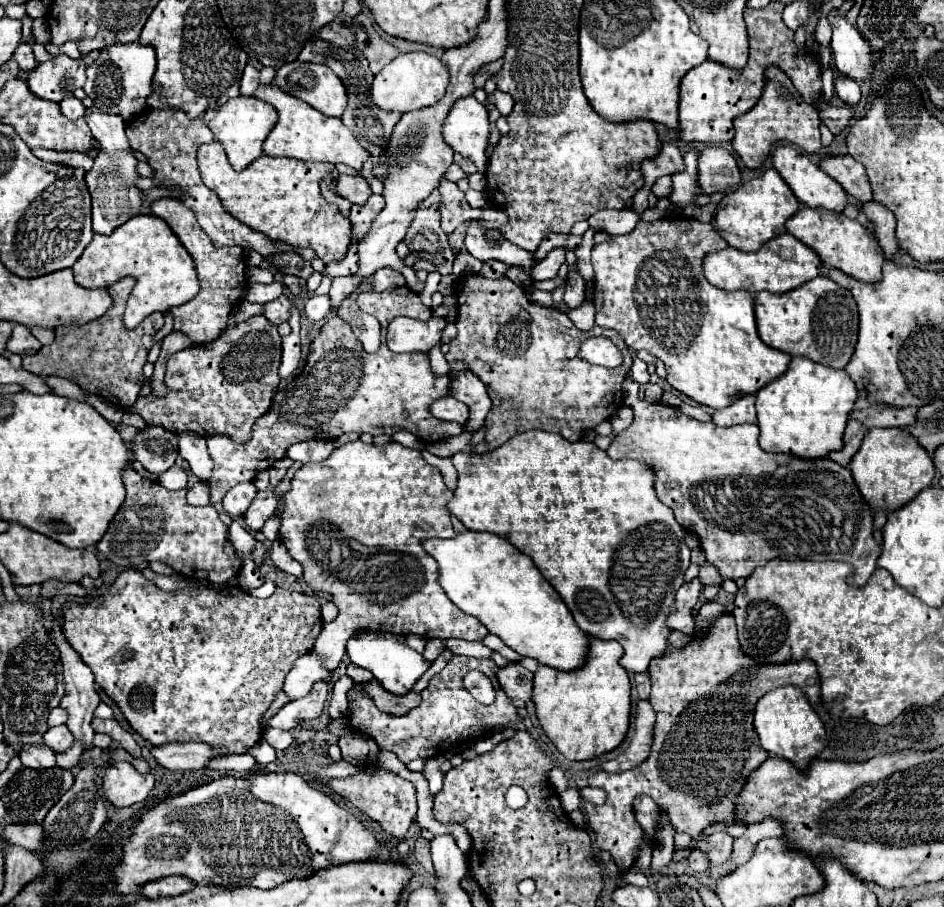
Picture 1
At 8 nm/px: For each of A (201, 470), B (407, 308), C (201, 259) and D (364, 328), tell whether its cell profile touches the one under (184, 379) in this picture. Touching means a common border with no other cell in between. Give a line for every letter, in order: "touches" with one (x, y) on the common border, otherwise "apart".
A: touches (192, 431)
B: touches (252, 424)
C: touches (213, 339)
D: apart

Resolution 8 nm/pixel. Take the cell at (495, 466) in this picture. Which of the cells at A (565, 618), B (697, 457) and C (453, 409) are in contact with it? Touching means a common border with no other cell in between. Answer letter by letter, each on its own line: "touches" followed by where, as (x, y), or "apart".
A: touches (538, 569)
B: touches (653, 485)
C: apart

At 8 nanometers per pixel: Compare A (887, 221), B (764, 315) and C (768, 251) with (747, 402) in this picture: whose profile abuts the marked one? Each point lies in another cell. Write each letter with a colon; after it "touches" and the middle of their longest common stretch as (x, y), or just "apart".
A: apart
B: apart
C: apart

